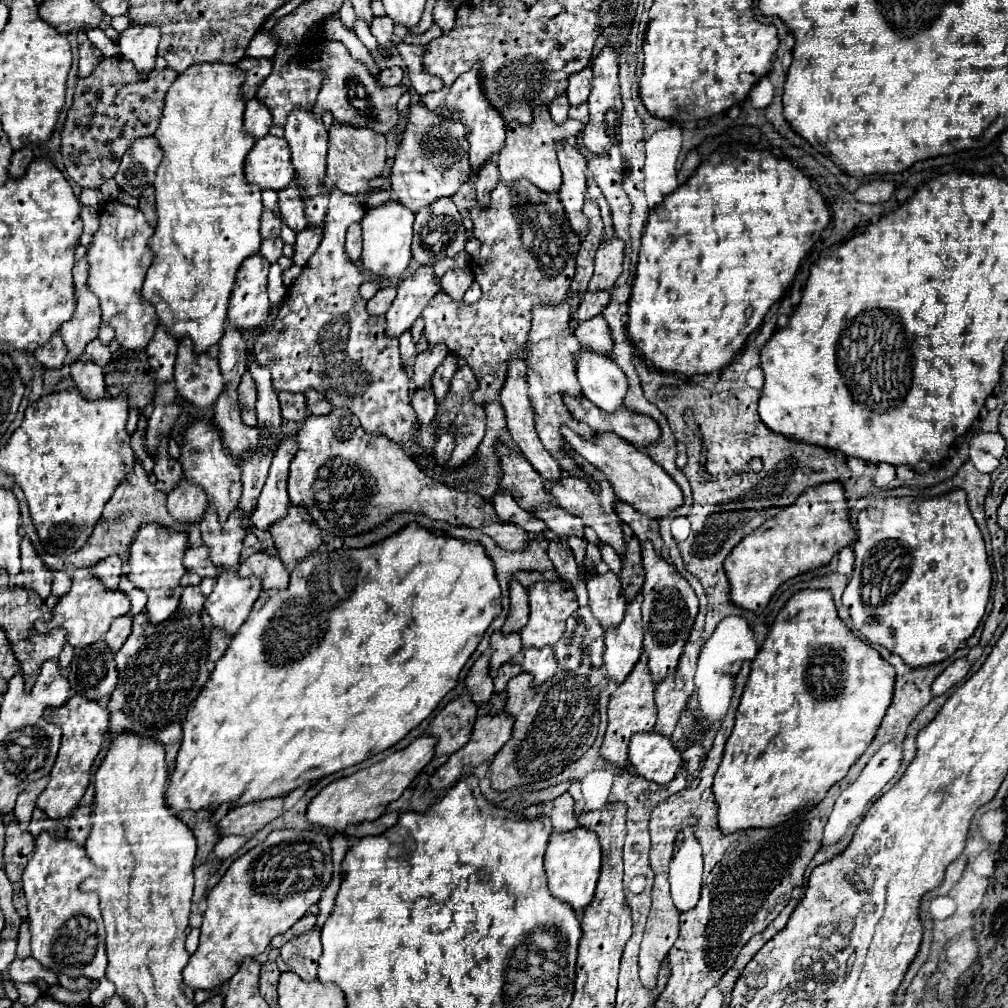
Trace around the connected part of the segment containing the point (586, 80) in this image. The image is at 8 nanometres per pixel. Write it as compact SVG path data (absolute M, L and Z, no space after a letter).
M586 67L578 73L572 73L570 77L570 85L566 89L568 93L568 99L570 99L570 105L580 105L580 103L586 103L588 99L588 91L592 89L592 69Z

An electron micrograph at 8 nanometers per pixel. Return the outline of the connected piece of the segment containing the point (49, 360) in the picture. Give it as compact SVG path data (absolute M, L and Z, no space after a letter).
M56 331L56 335L52 335L52 339L48 339L44 345L36 347L34 355L46 369L62 369L66 363L66 345L64 345L60 333Z

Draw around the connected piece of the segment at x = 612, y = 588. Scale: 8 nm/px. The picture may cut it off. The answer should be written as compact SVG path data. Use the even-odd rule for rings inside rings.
M592 573L588 577L588 595L590 595L590 609L600 619L604 629L616 627L620 619L624 619L626 611L626 597L620 585L620 577L614 573Z

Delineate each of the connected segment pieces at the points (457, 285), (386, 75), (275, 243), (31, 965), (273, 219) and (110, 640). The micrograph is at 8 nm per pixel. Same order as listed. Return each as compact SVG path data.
M450 269L442 277L442 291L446 291L452 299L462 299L472 281L474 275L470 269Z
M390 67L390 69L384 69L378 77L376 77L378 85L382 87L396 87L400 85L402 81L402 69L400 67Z
M278 237L278 239L264 239L262 241L262 247L260 247L260 253L270 261L270 263L276 263L282 255L282 247L284 247L284 241Z
M32 957L16 959L16 963L12 963L12 977L18 983L28 983L32 979L44 979L48 985L58 985L58 977L54 975L54 971L42 967Z
M270 209L262 211L262 227L260 227L262 237L278 237L280 225L282 225L282 221L274 211L270 211Z
M128 613L128 615L116 619L116 621L112 623L112 627L108 629L108 633L104 635L108 647L112 647L112 651L118 651L118 649L124 645L126 637L130 635L130 629L132 629L132 613Z

